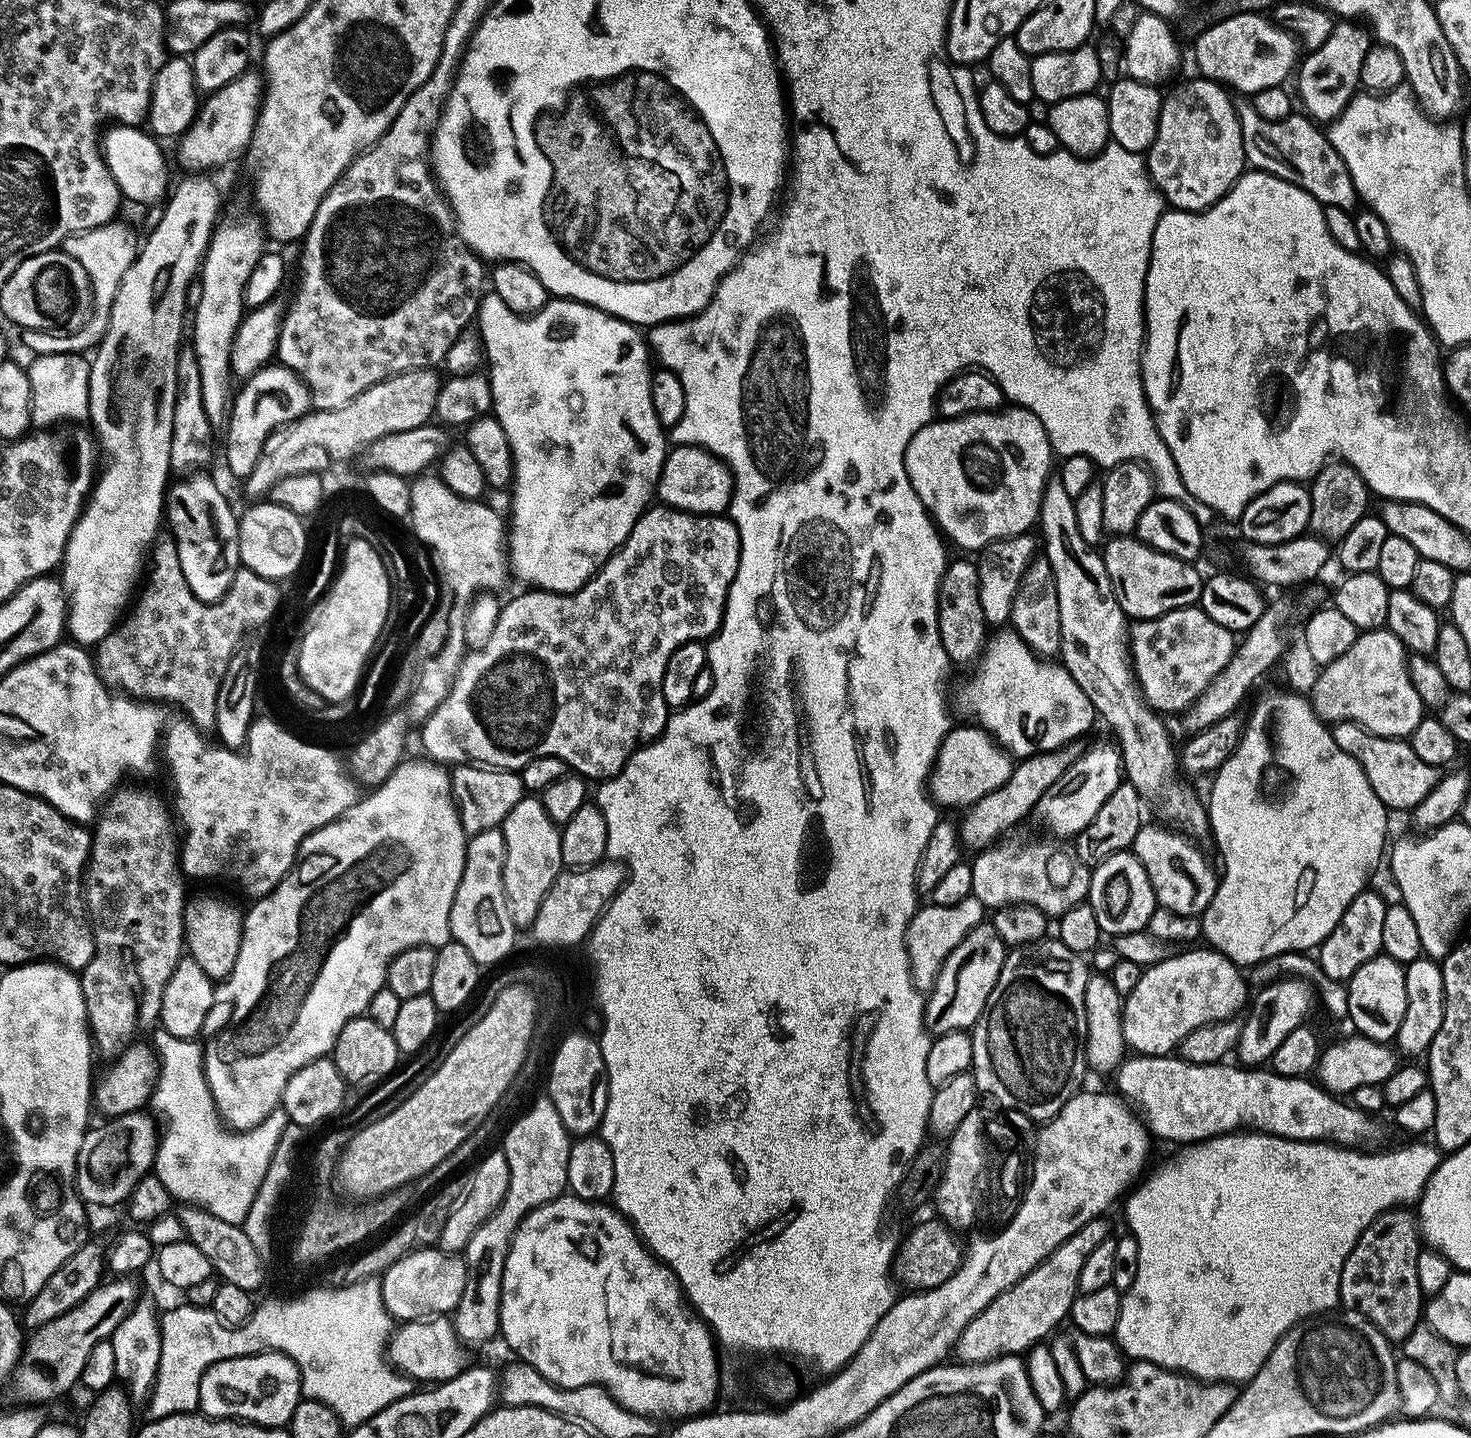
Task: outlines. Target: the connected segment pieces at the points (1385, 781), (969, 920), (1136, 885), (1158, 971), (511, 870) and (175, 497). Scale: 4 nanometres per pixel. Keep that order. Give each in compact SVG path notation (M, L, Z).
M1341 720L1332 728L1332 737L1358 766L1370 778L1370 786L1374 786L1374 794L1384 804L1385 808L1395 810L1395 808L1405 808L1411 810L1434 790L1438 779L1438 770L1434 766L1426 766L1418 754L1414 754L1411 743L1407 739L1394 736L1376 736L1373 732L1368 732L1360 724L1353 720Z
M974 895L962 898L962 902L954 902L954 906L938 906L931 902L925 904L925 908L924 905L917 907L916 913L912 915L904 941L914 986L918 991L927 994L931 992L934 982L938 978L946 958L954 950L954 946L958 946L958 942L962 942L962 938L966 938L966 934L970 934L970 930L974 930L974 926L985 923L986 909Z
M1131 850L1115 852L1110 858L1099 861L1091 869L1092 881L1088 891L1088 903L1094 910L1094 918L1098 918L1101 933L1115 938L1131 932L1142 932L1147 929L1150 914L1158 907L1154 886L1150 886L1150 878L1138 862Z
M1203 947L1147 965L1138 982L1123 997L1124 1043L1133 1053L1167 1056L1186 1034L1198 1030L1198 1026L1215 1020L1231 1020L1244 1003L1243 1008L1249 1003L1248 984L1240 973L1243 971L1221 952Z
M525 794L506 814L502 825L506 838L506 862L502 882L508 909L517 929L524 930L535 920L542 898L565 867L562 858L561 829L548 817L542 802L535 795Z
M208 474L185 475L167 489L166 524L172 527L170 536L176 542L186 586L190 586L194 598L204 604L213 604L230 590L242 567L238 550L240 522L237 513L232 513L223 490L204 475Z

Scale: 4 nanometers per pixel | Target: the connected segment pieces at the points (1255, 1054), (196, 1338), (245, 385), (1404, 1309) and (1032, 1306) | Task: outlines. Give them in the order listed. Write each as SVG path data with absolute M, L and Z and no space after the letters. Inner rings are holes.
M1286 978L1274 982L1262 989L1253 997L1249 1007L1248 1018L1244 1018L1240 1028L1238 1045L1239 1063L1244 1066L1264 1066L1269 1063L1278 1050L1278 1046L1292 1031L1298 1030L1305 1023L1308 1011L1318 996L1312 993L1312 988L1300 978Z
M187 1302L181 1308L172 1308L159 1317L160 1365L156 1371L156 1382L146 1401L148 1420L161 1420L174 1414L195 1412L200 1406L200 1379L210 1366L230 1358L254 1355L254 1317L241 1324L227 1324L214 1314L211 1307L197 1306Z
M279 362L259 368L253 376L243 381L230 404L230 415L226 425L228 437L224 440L224 460L237 478L243 478L254 470L264 443L273 432L283 429L310 408L308 388L294 370Z
M1397 1206L1381 1212L1366 1230L1358 1238L1354 1250L1346 1258L1342 1266L1342 1278L1340 1279L1340 1304L1348 1307L1352 1312L1361 1312L1364 1317L1382 1334L1387 1340L1403 1342L1408 1335L1416 1329L1422 1320L1422 1293L1419 1288L1417 1267L1415 1265L1422 1249L1422 1237L1418 1227L1418 1220L1412 1216L1407 1207Z
M1100 1218L1086 1222L1086 1226L1066 1238L1062 1246L1055 1248L1038 1267L1030 1270L1026 1278L994 1298L994 1302L990 1302L982 1314L975 1316L956 1339L955 1359L966 1364L979 1364L985 1360L996 1360L1000 1356L1024 1354L1031 1344L1038 1343L1043 1336L1051 1337L1057 1331L1055 1328L1063 1320L1065 1323L1069 1319L1082 1262L1086 1262L1094 1246L1101 1244L1109 1235L1104 1222Z

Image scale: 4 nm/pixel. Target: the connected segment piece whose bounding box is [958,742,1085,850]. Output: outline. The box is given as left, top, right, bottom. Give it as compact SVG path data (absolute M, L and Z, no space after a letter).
M1073 742L1056 748L1053 752L1039 752L1036 756L1023 757L1013 767L1006 786L998 786L994 794L986 794L986 798L982 798L964 812L964 825L961 823L958 828L959 843L965 849L983 850L989 844L999 841L1007 833L1004 832L1007 828L1018 823L1031 808L1033 811L1039 805L1042 797L1060 781L1062 774L1066 774L1069 766L1084 753L1084 750L1083 743Z

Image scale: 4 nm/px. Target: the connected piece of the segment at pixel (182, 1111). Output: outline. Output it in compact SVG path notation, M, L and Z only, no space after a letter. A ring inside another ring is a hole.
M163 1030L157 1032L154 1051L158 1057L158 1071L150 1108L162 1121L162 1131L156 1146L154 1175L177 1201L199 1205L215 1218L243 1225L258 1194L258 1186L262 1186L262 1178L266 1178L270 1158L274 1158L274 1150L288 1128L289 1118L283 1107L279 1107L262 1118L258 1126L244 1132L229 1130L216 1111L204 1077L201 1041L178 1038Z

